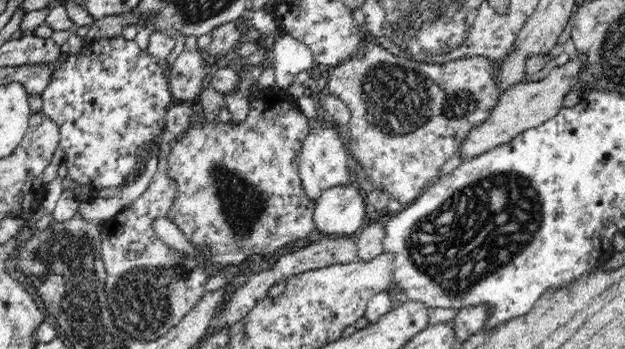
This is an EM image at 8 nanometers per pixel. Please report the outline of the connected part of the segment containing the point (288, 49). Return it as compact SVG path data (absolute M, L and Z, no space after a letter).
M287 33L276 41L269 40L268 48L274 64L275 83L281 89L287 90L298 73L315 63L309 46Z

